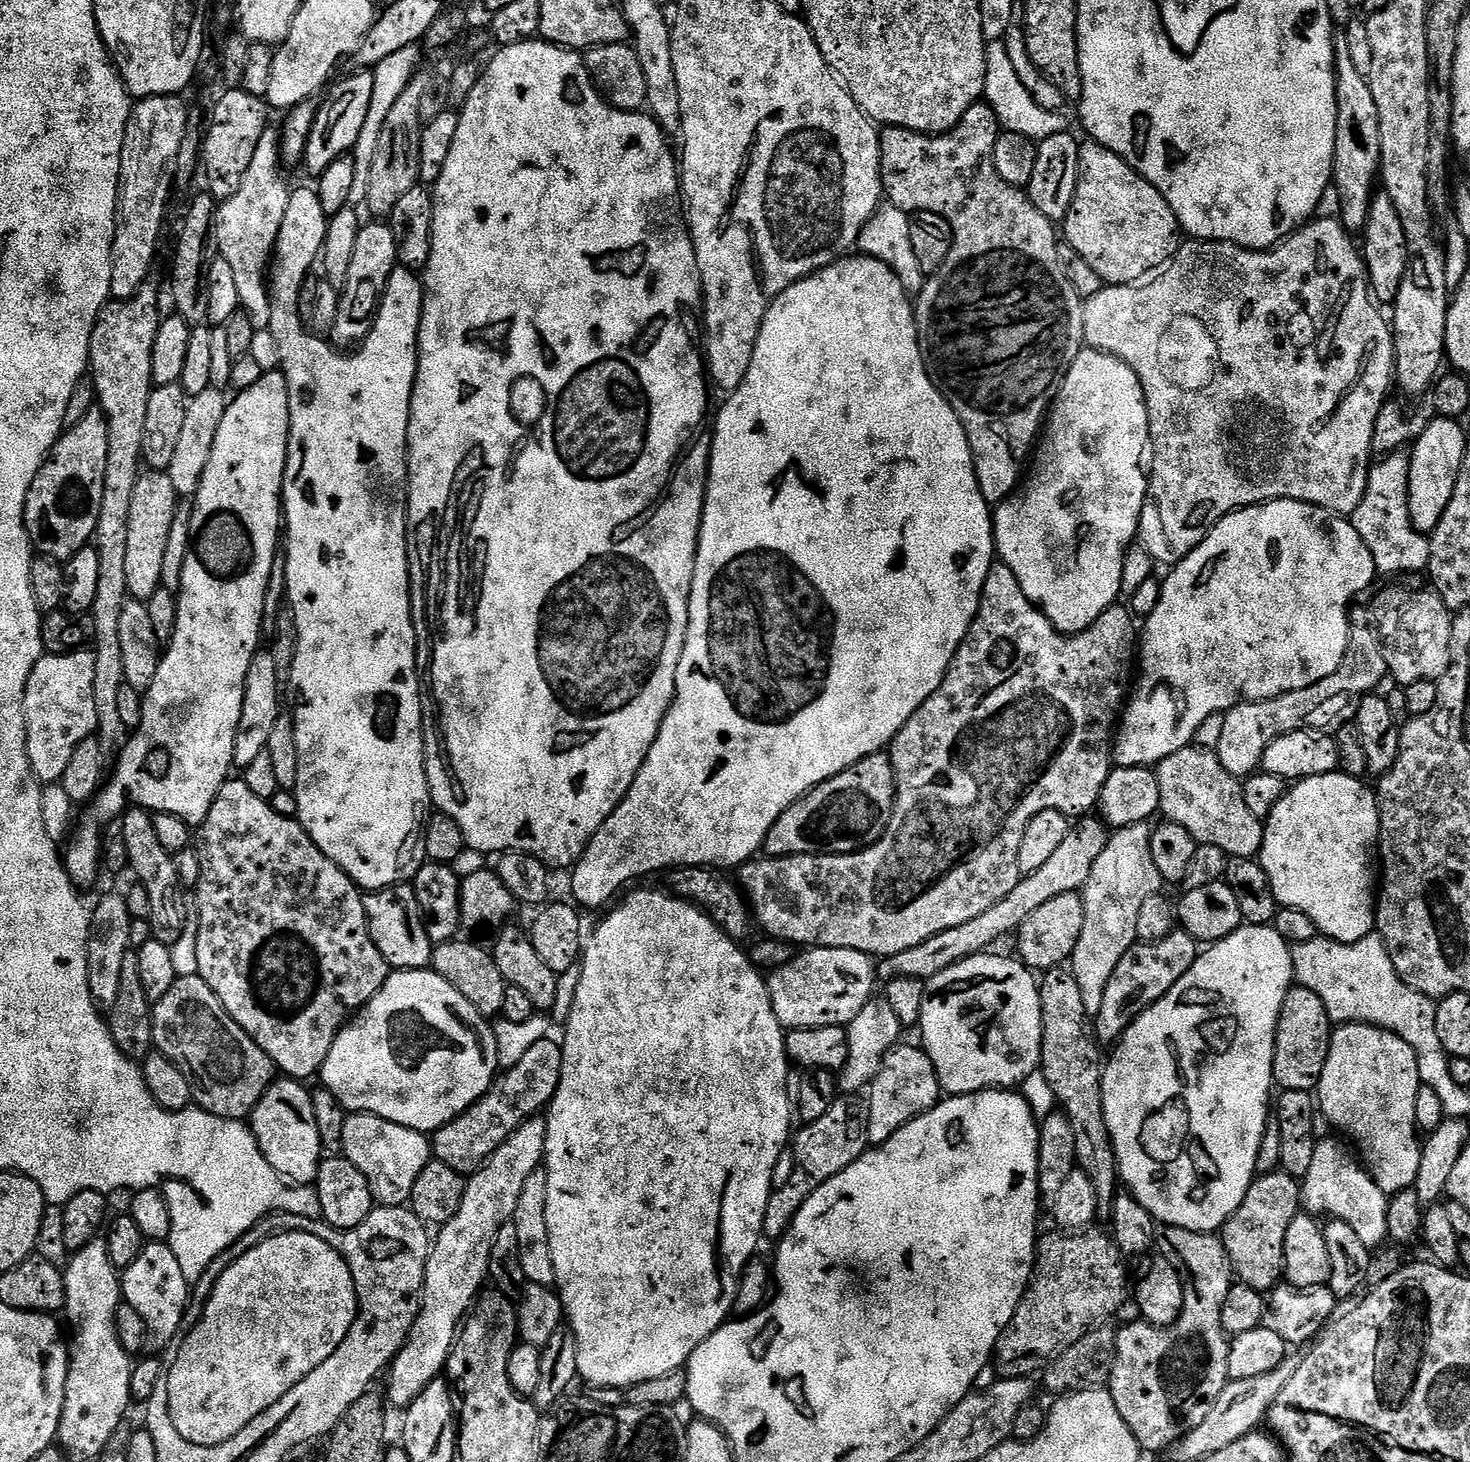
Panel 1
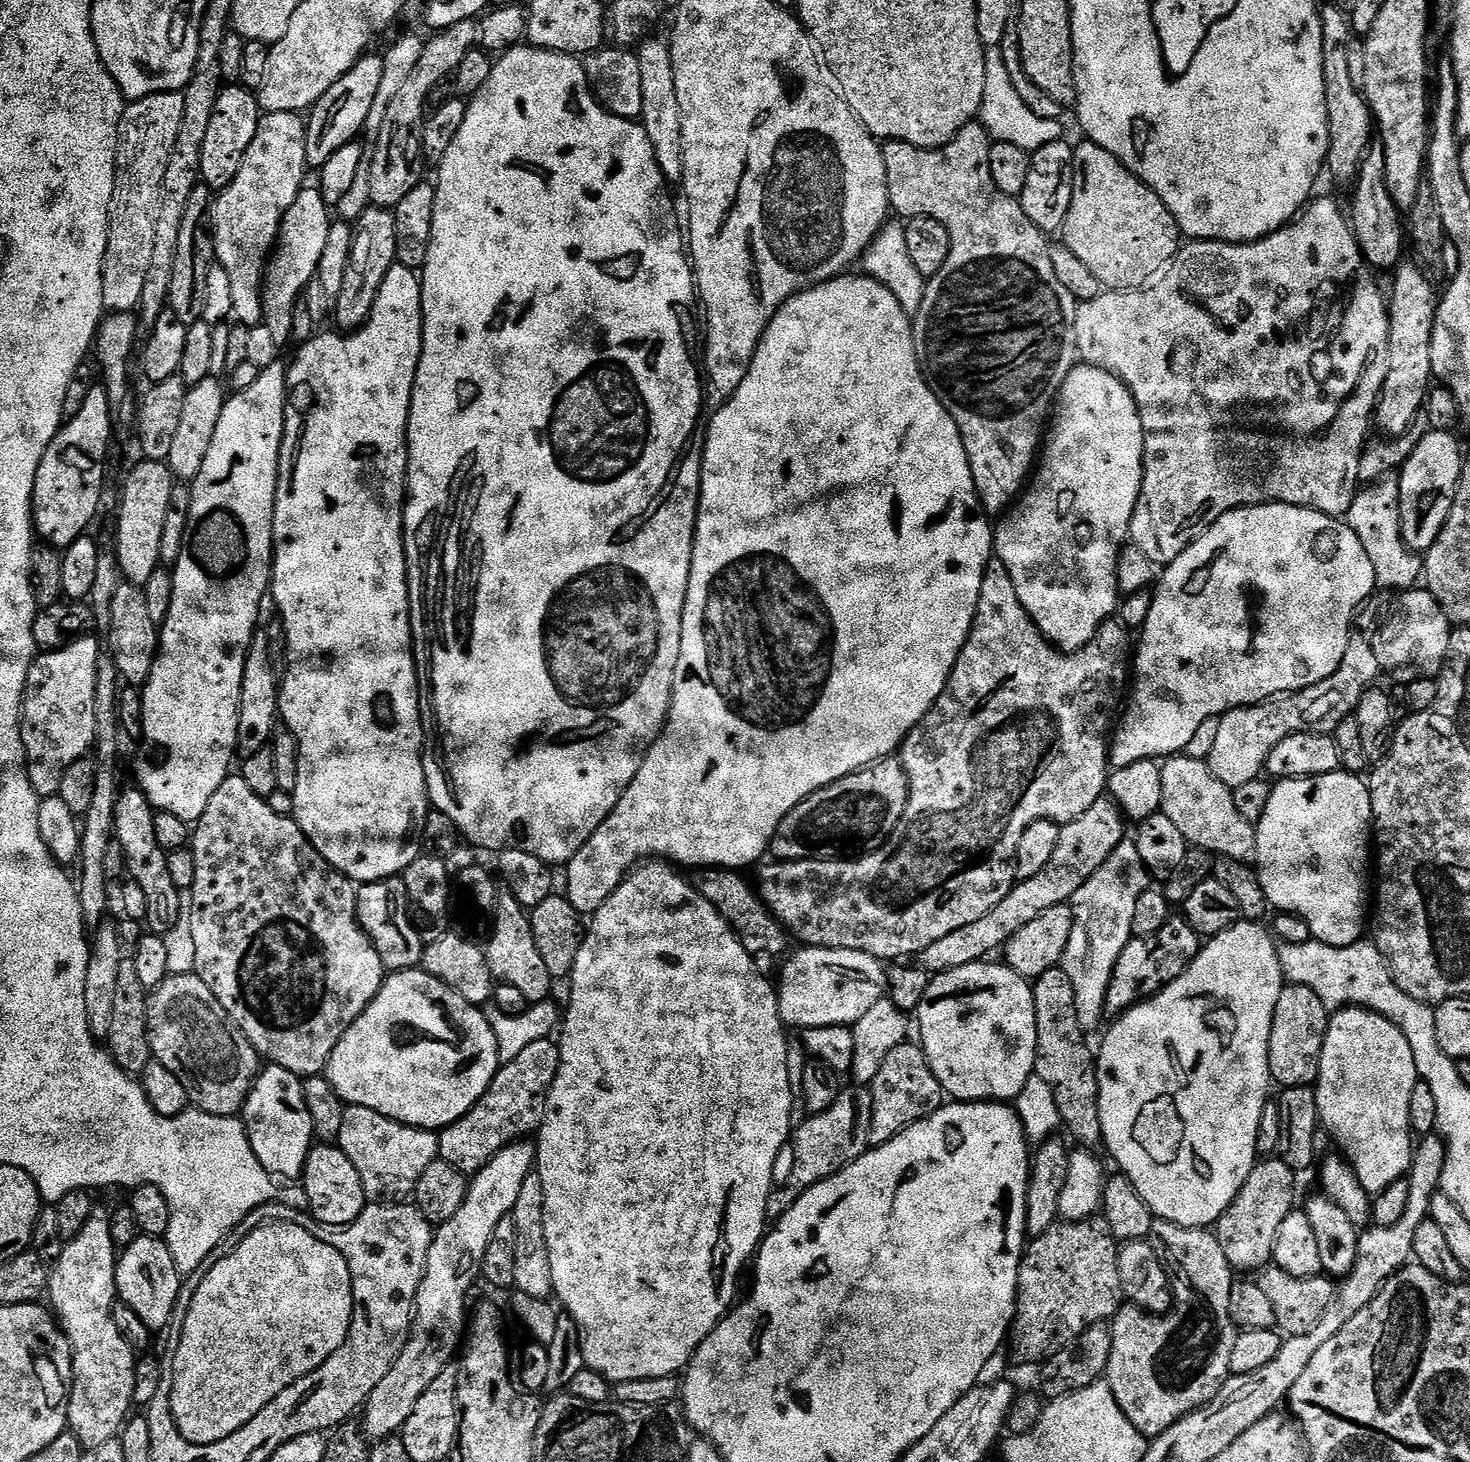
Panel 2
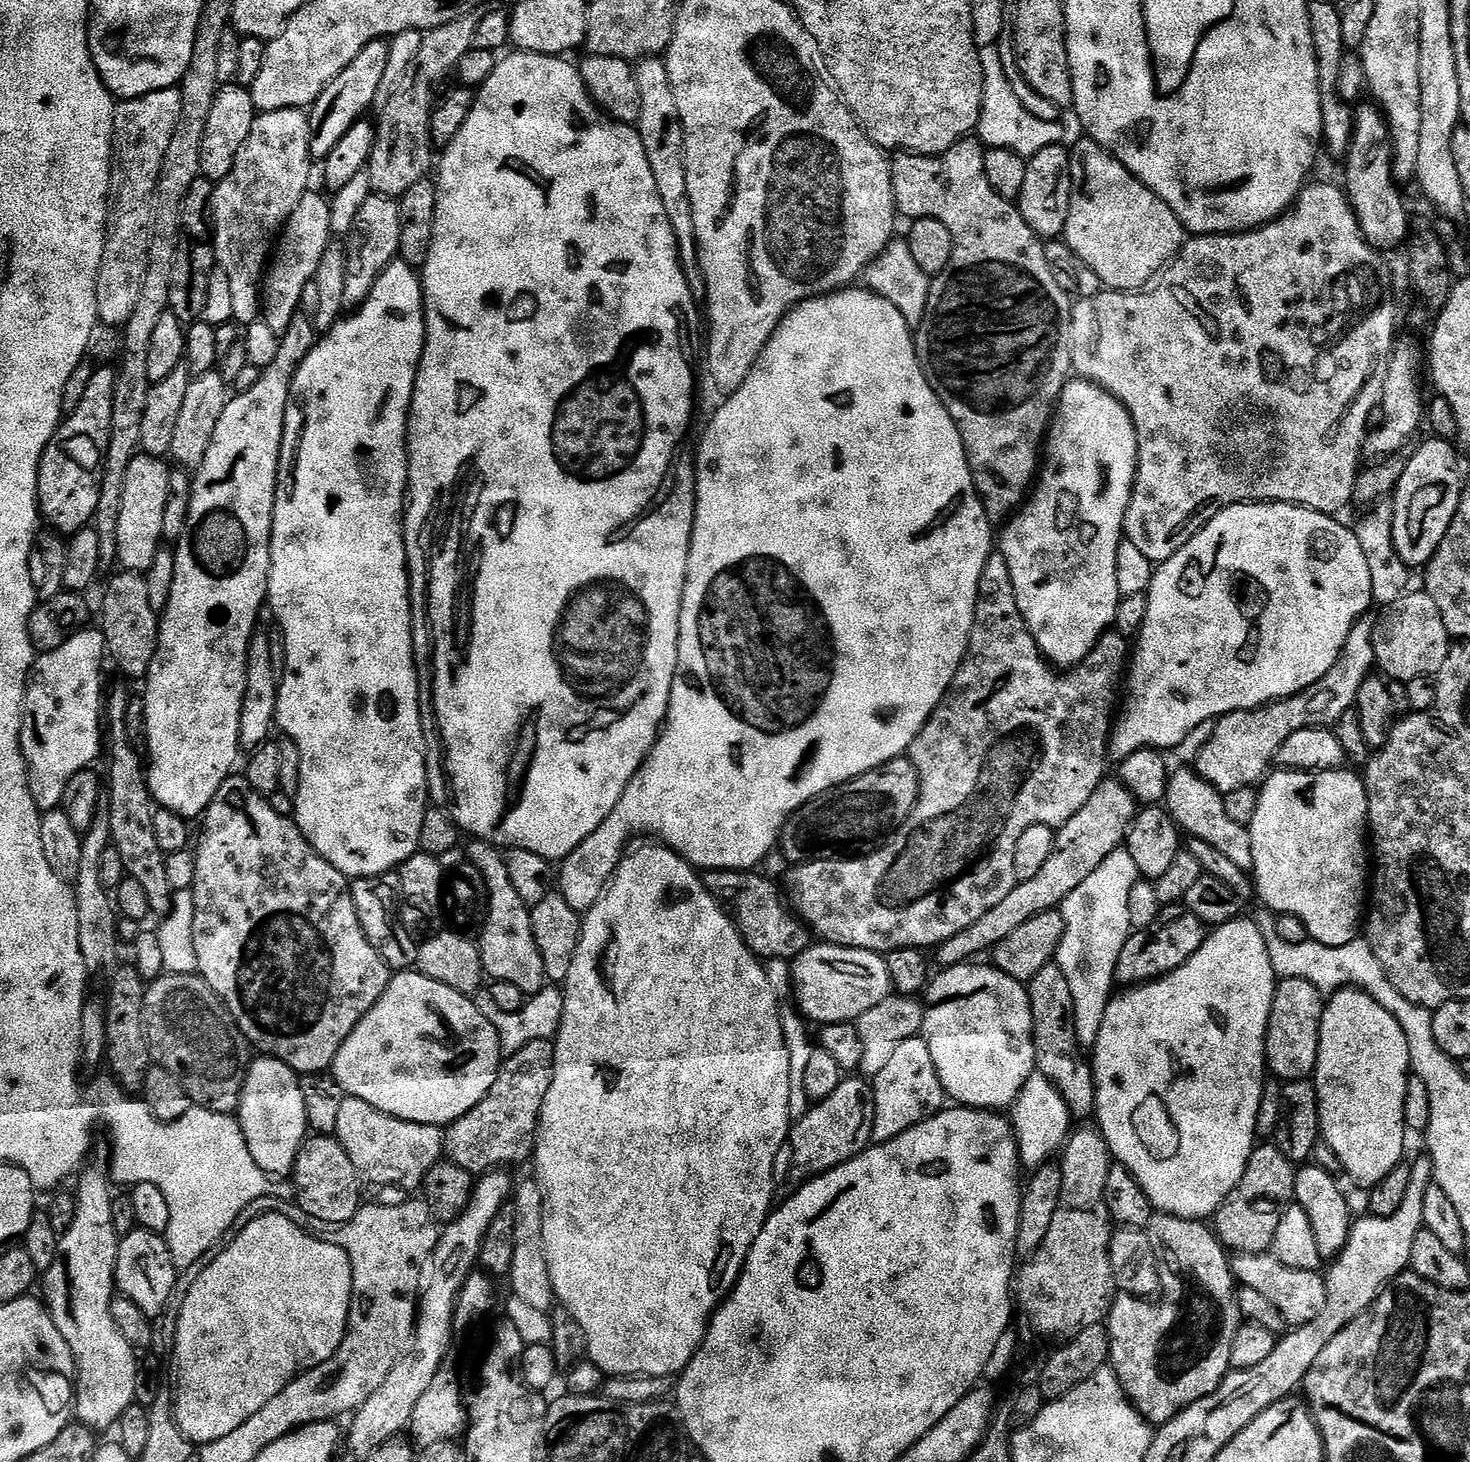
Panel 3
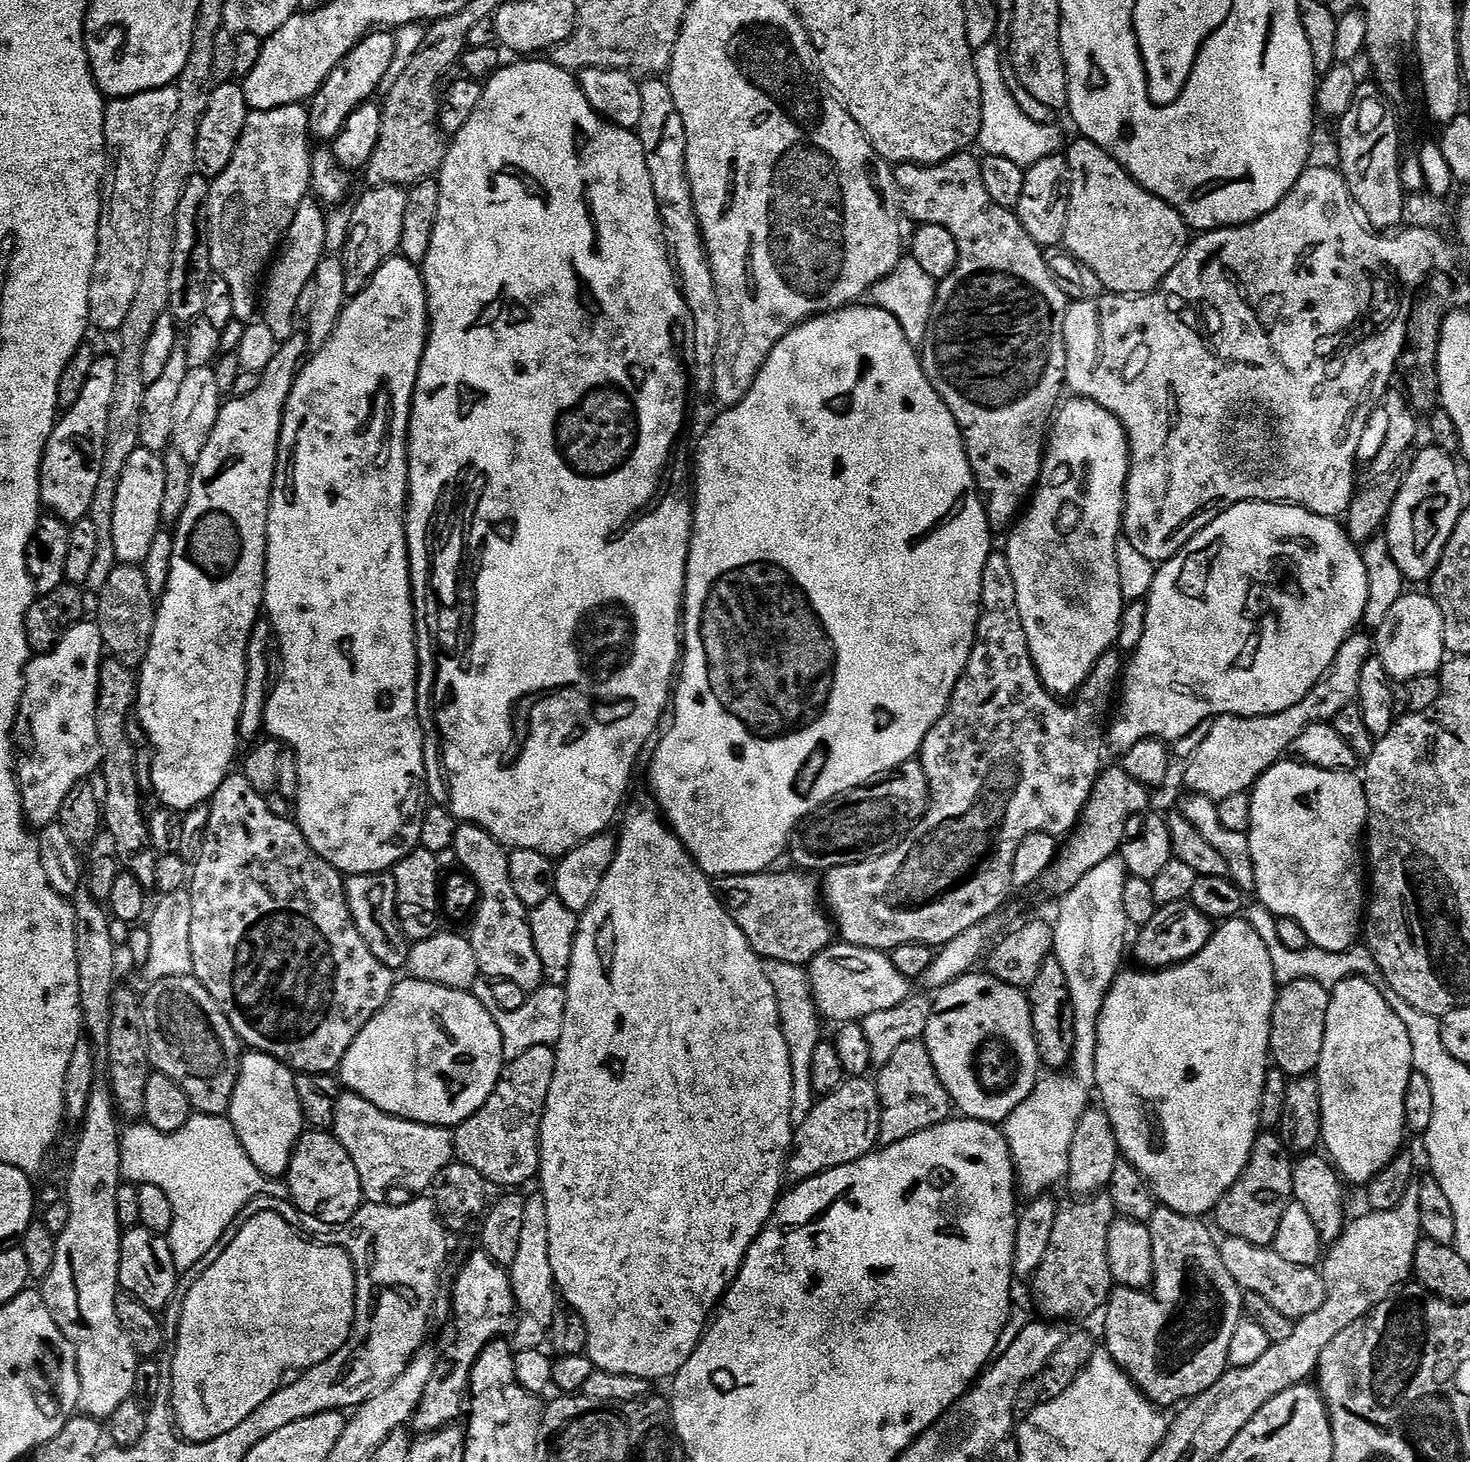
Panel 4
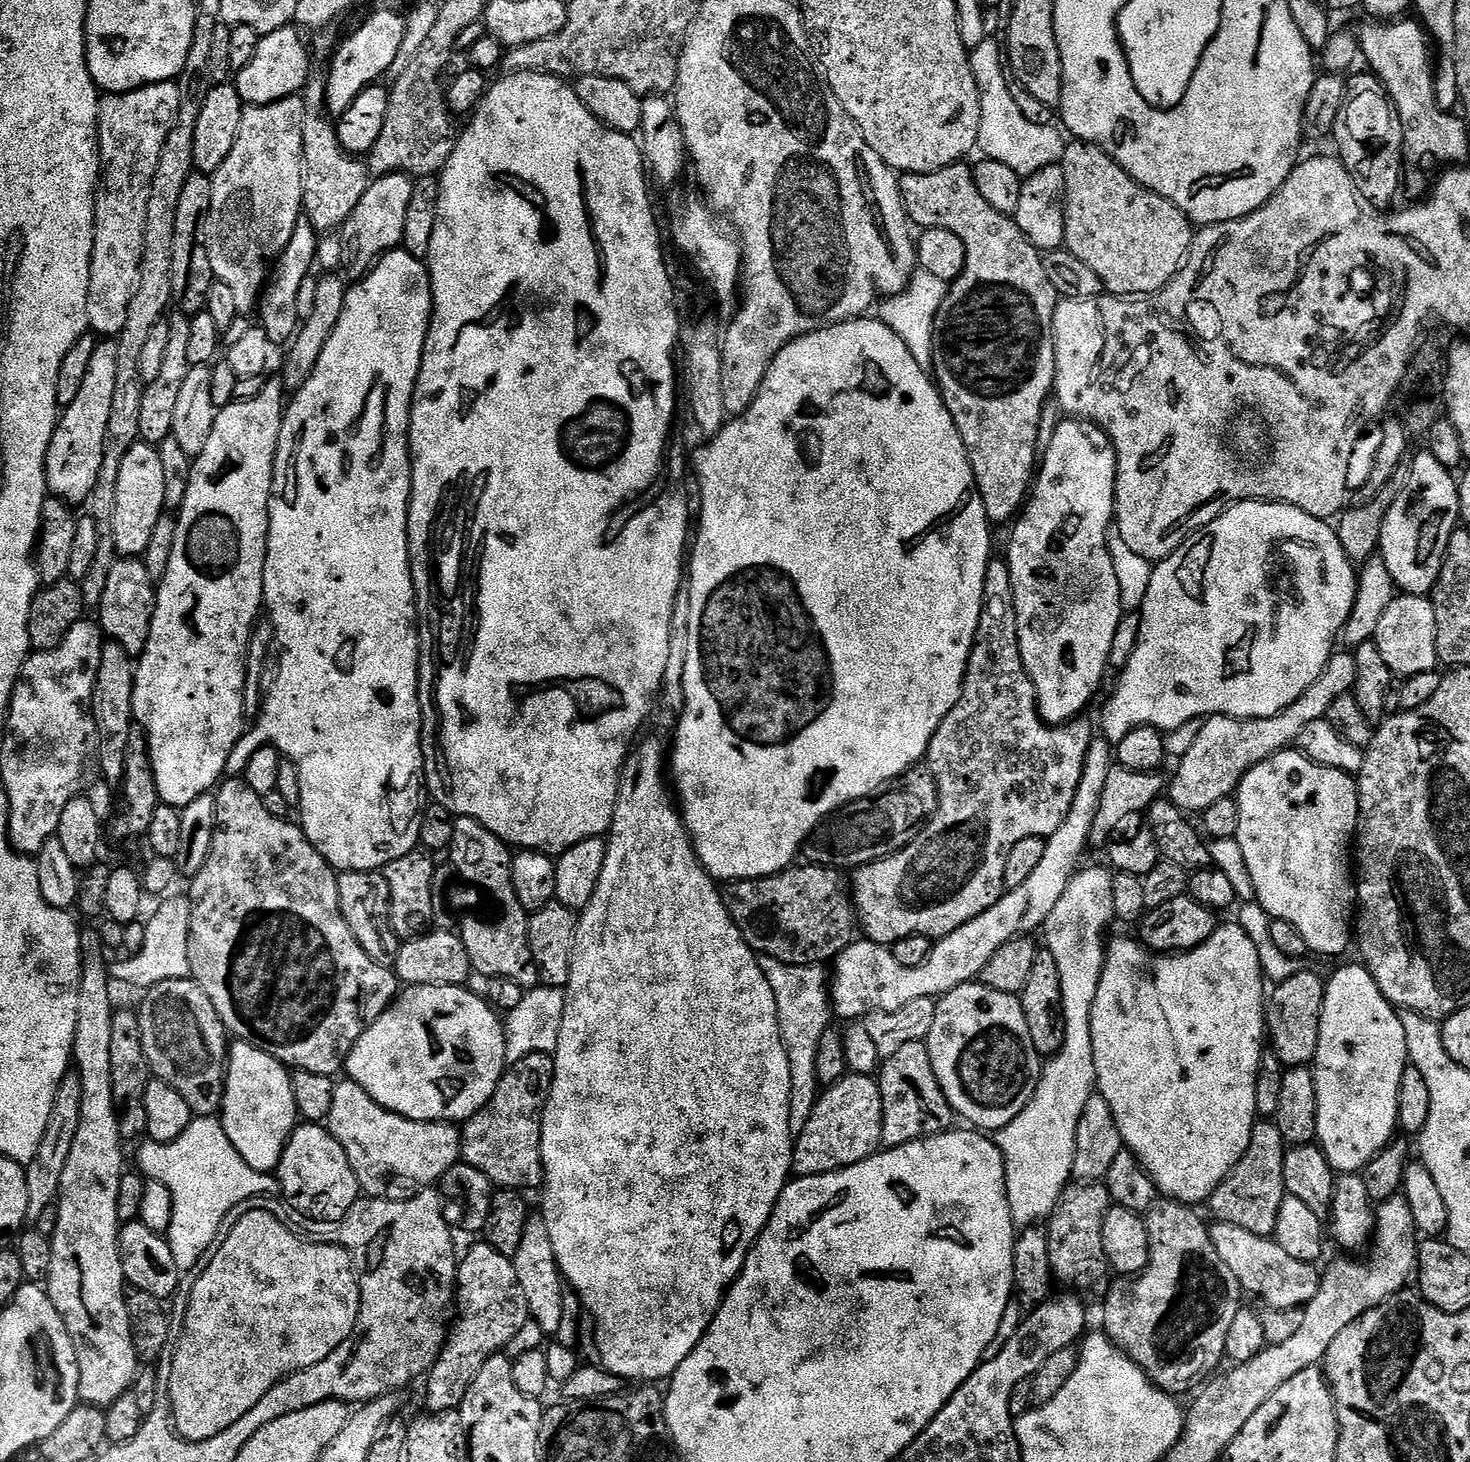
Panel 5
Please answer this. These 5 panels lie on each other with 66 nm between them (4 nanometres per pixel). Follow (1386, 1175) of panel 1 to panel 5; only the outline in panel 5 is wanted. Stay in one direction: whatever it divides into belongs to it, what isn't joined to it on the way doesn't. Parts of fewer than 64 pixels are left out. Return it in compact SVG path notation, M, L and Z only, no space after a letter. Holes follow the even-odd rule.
M1363 963L1348 964L1326 980L1324 1005L1314 1061L1318 1094L1318 1146L1337 1174L1363 1173L1365 1166L1394 1139L1398 1132L1398 1086L1408 1067L1406 1030L1402 1030L1399 1011L1378 990Z

